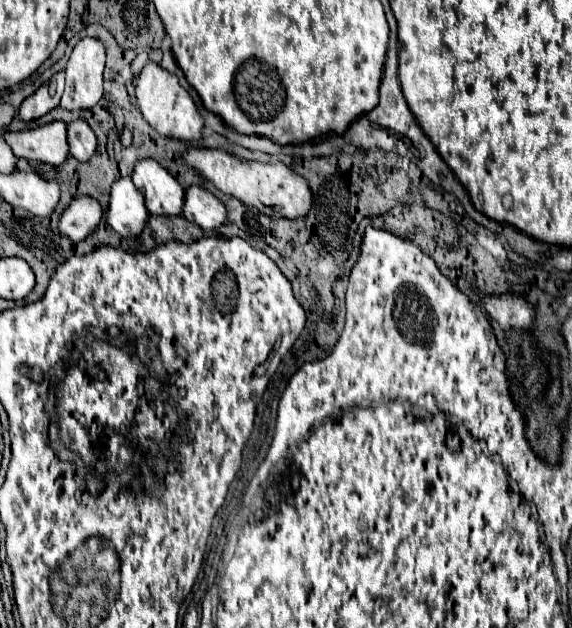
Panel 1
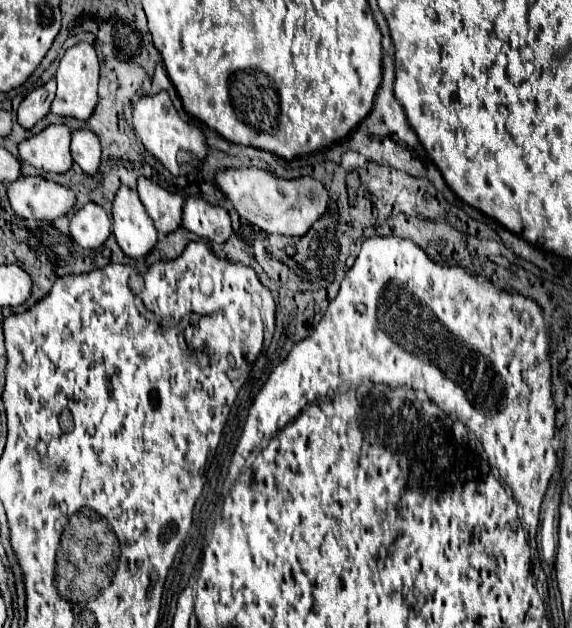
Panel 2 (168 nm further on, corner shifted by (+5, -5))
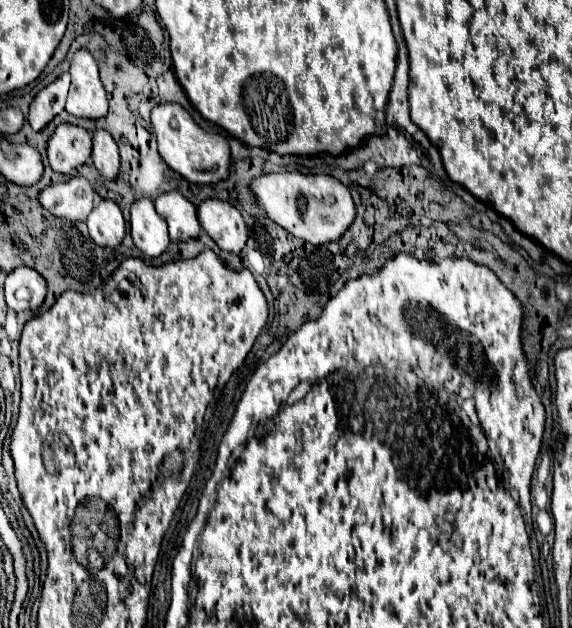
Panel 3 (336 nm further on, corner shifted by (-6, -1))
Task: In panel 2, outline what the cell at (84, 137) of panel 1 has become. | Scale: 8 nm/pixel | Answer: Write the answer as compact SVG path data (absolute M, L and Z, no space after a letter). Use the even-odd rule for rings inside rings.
M73 130L71 132L71 156L87 174L93 176L101 162L101 146L99 146L97 136L89 130Z

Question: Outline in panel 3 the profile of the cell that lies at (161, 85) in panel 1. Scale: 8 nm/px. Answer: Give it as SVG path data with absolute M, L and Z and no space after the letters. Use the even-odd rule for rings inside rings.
M158 104L152 110L152 128L158 140L158 152L162 160L182 178L196 184L214 184L226 180L230 170L230 148L226 138L220 134L204 132L200 126L196 126L192 116L182 106Z

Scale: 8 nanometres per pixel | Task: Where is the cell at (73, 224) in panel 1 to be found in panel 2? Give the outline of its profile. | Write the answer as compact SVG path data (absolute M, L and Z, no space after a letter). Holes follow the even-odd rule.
M89 202L71 216L69 232L81 248L99 248L111 234L111 220L99 204Z

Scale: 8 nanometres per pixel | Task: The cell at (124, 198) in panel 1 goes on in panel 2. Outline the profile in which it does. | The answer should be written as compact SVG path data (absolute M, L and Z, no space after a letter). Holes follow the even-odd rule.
M121 186L117 190L111 216L113 236L127 256L141 258L153 250L157 242L157 230L133 188Z

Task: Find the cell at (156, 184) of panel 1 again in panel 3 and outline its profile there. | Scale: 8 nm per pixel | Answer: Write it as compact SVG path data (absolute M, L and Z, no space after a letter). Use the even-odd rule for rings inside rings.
M166 192L160 194L156 200L156 210L166 218L170 240L188 240L198 238L202 232L202 226L198 222L196 206L186 200L180 192Z

